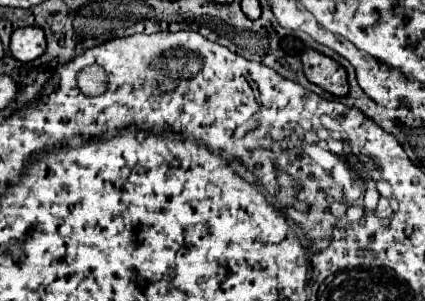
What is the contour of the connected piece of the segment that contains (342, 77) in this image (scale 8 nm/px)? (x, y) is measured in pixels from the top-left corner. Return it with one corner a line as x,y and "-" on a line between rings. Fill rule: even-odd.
306,48
302,52
302,64
306,78
324,88
326,92
334,96
346,96
348,94
348,80
346,70
332,58
316,52
314,48

